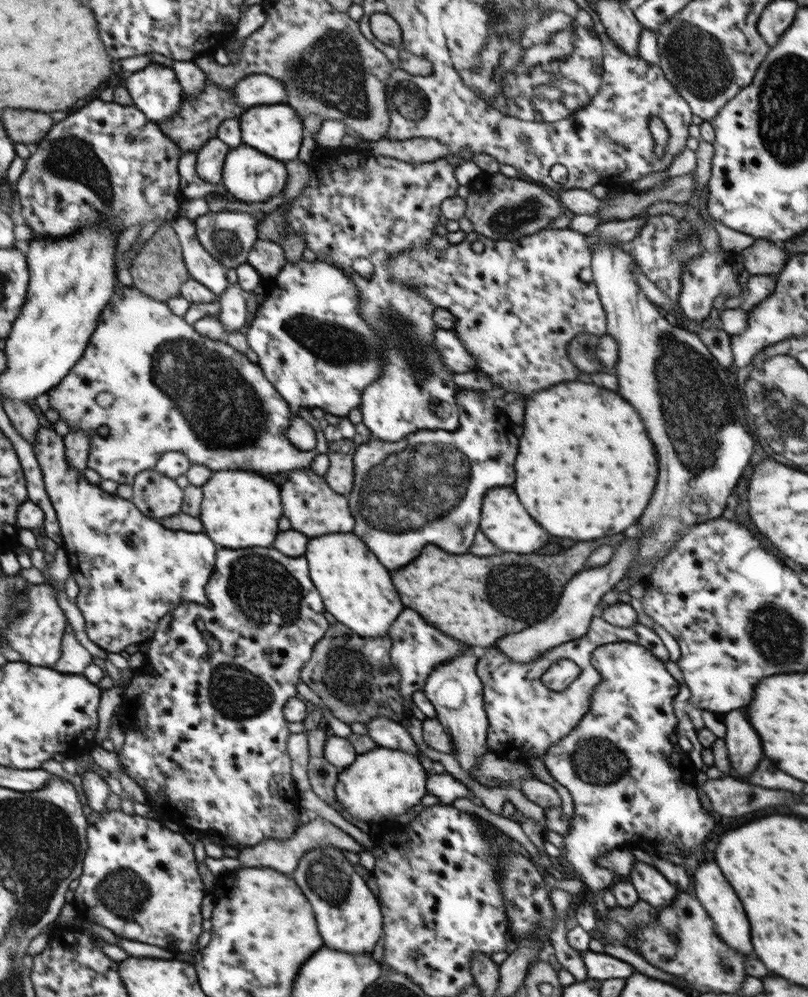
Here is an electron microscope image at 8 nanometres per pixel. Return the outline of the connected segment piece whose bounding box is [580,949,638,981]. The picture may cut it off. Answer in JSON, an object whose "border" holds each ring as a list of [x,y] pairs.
{"border":[[[584,951],[580,954],[585,964],[588,977],[605,981],[608,979],[624,979],[632,976],[634,971],[638,971],[631,964],[618,960],[609,954],[597,953],[595,951]]]}

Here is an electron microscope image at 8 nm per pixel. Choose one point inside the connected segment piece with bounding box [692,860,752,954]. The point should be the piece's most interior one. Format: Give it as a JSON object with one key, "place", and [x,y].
{"place":[714,891]}

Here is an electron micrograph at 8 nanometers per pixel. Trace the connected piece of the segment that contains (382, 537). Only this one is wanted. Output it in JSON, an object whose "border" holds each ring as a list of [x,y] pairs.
{"border":[[[458,389],[456,404],[458,405],[459,412],[459,424],[458,428],[453,431],[436,429],[436,430],[416,430],[412,434],[408,434],[406,438],[398,440],[398,442],[382,442],[373,437],[367,437],[366,441],[357,446],[354,454],[354,489],[352,489],[347,495],[349,502],[350,512],[353,514],[355,525],[353,533],[358,535],[358,538],[362,539],[362,542],[366,543],[366,546],[370,546],[370,550],[374,552],[376,550],[376,558],[388,568],[388,570],[400,570],[404,568],[406,564],[410,564],[422,550],[424,546],[428,544],[436,544],[440,548],[444,548],[446,552],[450,554],[464,554],[470,550],[472,542],[474,542],[474,534],[478,532],[478,526],[480,526],[480,516],[482,512],[482,502],[485,494],[492,489],[498,489],[499,487],[510,486],[514,484],[516,476],[514,476],[514,460],[516,460],[516,454],[518,454],[519,438],[514,434],[512,426],[513,423],[507,418],[503,409],[498,409],[495,400],[484,395],[484,391],[476,389]]]}

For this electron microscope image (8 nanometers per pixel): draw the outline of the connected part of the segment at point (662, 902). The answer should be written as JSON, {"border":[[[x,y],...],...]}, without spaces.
{"border":[[[635,861],[628,881],[634,885],[639,900],[646,901],[657,910],[670,905],[679,892],[654,865],[642,861]]]}

